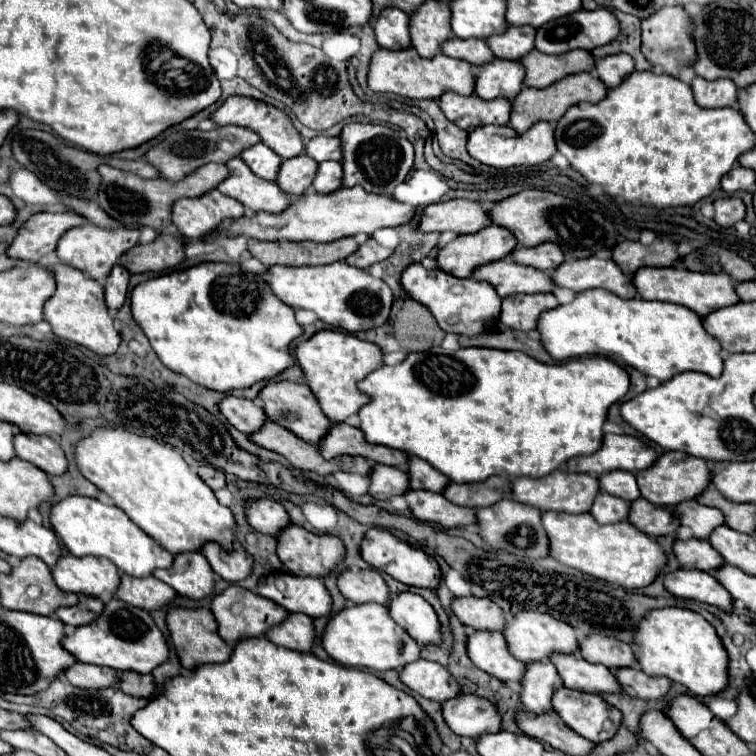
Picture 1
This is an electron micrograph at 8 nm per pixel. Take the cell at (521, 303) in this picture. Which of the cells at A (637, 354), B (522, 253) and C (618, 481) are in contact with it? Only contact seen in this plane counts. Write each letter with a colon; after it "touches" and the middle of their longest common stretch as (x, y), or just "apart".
A: touches (540, 314)
B: apart
C: apart

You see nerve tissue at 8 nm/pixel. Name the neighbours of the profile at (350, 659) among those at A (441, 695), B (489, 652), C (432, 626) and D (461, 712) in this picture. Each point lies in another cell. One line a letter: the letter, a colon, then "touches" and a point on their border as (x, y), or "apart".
A: touches (410, 663)
B: apart
C: touches (403, 628)
D: apart

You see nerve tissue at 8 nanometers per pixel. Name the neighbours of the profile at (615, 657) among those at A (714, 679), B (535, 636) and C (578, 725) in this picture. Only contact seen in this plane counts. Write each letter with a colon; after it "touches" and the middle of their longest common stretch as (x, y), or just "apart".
A: touches (636, 657)
B: touches (579, 647)
C: apart

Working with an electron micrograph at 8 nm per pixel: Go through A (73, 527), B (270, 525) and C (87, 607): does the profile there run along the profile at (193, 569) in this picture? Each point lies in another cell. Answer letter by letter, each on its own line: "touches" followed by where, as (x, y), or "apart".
A: touches (165, 568)
B: apart
C: apart

